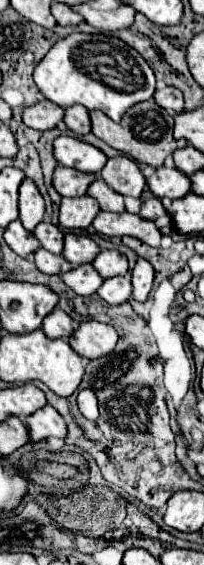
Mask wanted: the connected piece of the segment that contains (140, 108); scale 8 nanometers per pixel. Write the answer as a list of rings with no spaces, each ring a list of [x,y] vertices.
[[[146,101],[146,103],[138,103],[134,107],[130,107],[120,123],[114,123],[110,117],[106,117],[106,113],[102,111],[90,111],[90,119],[92,119],[92,133],[96,137],[100,137],[102,141],[106,141],[110,147],[126,153],[128,157],[132,157],[138,163],[146,163],[152,167],[162,167],[164,159],[174,153],[176,149],[182,149],[188,145],[186,139],[174,139],[172,137],[172,127],[174,127],[174,119],[170,115],[164,113],[164,109],[160,109],[156,103]]]

